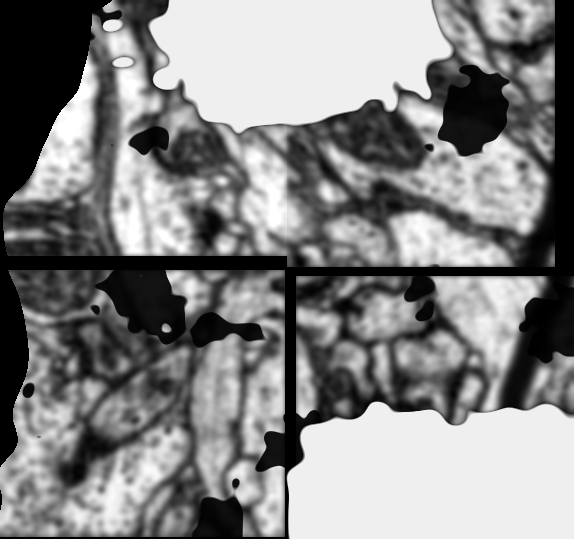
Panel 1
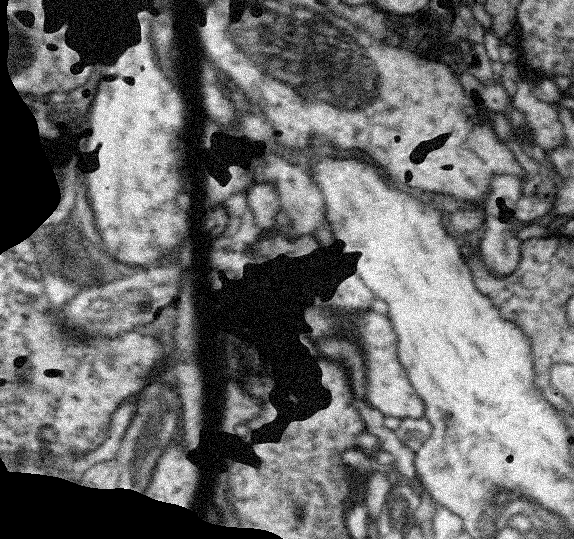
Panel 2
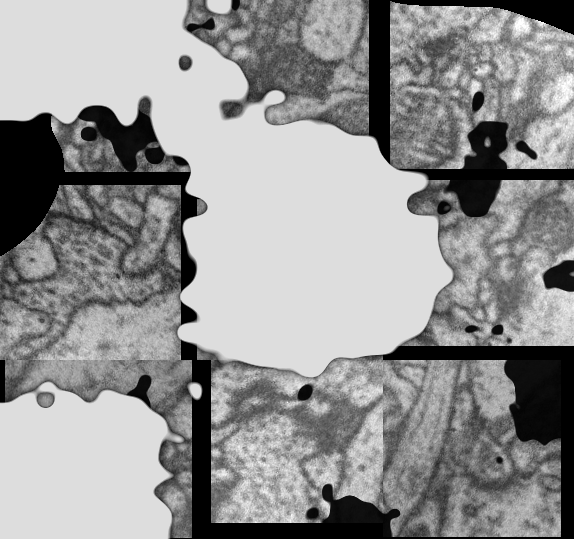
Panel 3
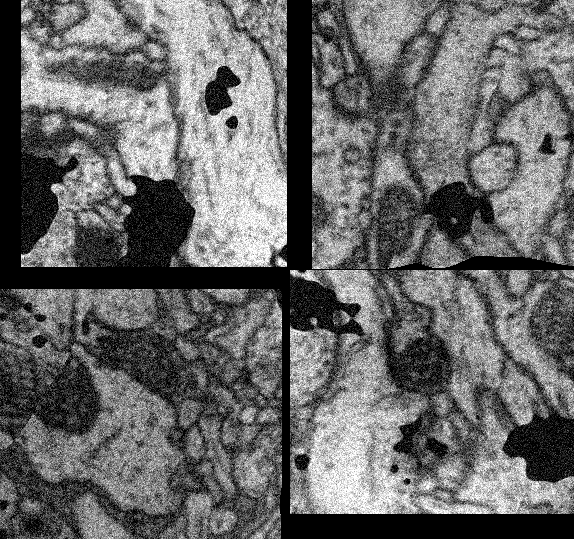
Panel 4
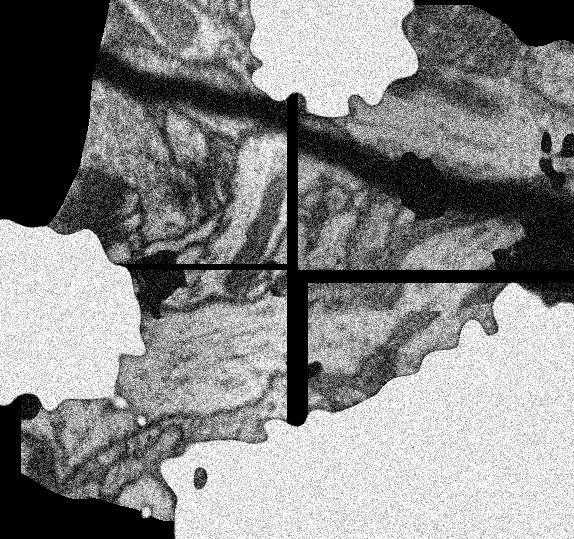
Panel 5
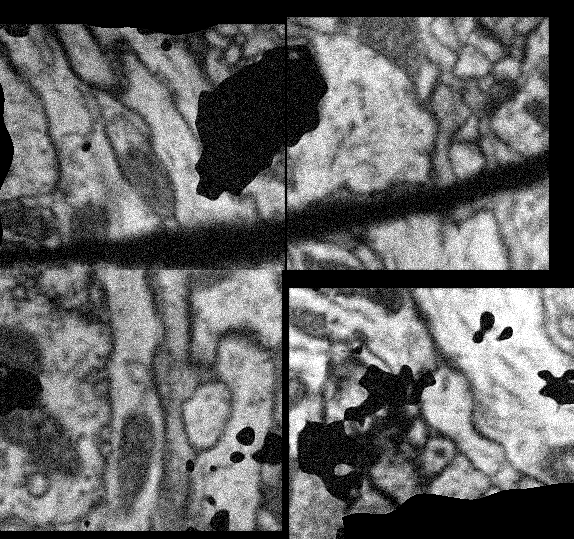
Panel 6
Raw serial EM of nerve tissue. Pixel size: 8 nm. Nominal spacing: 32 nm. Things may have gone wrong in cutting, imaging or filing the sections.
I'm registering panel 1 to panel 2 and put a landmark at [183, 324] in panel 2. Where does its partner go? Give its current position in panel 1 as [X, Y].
[197, 402]

